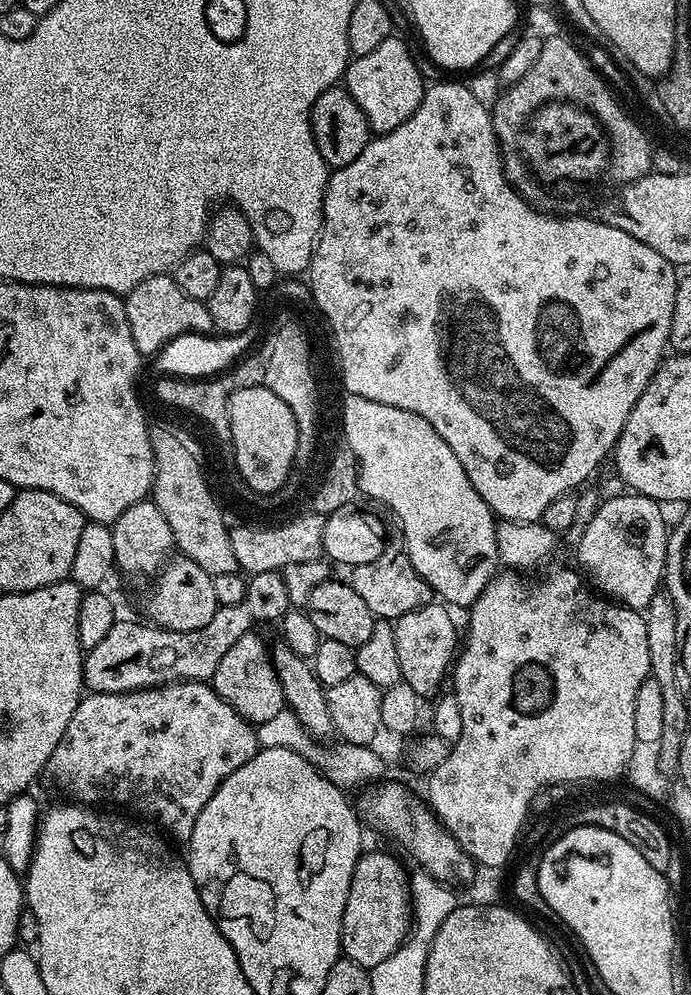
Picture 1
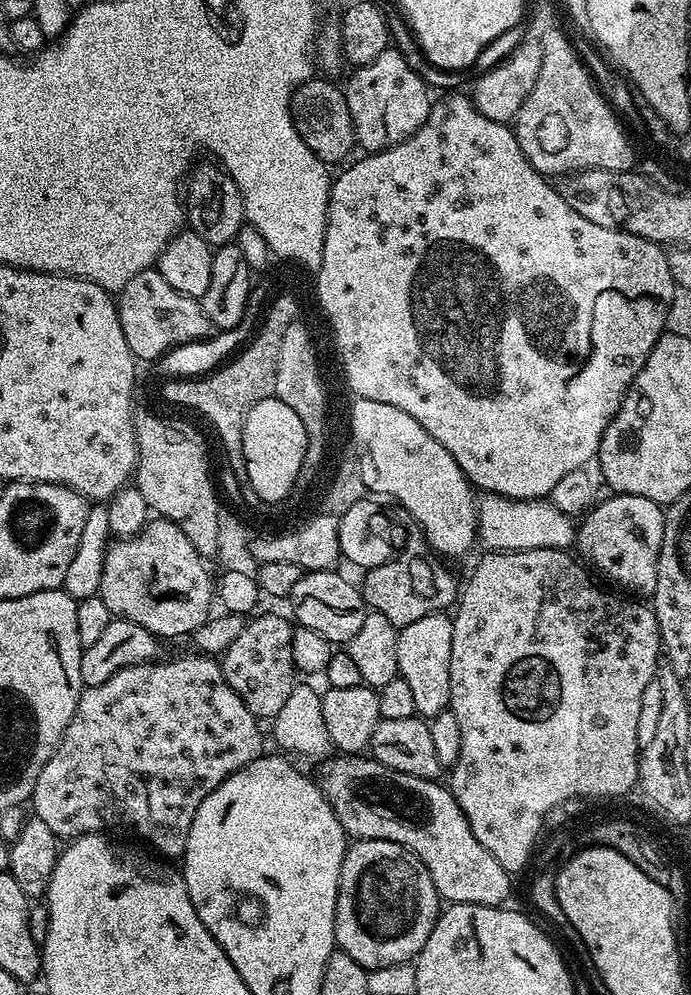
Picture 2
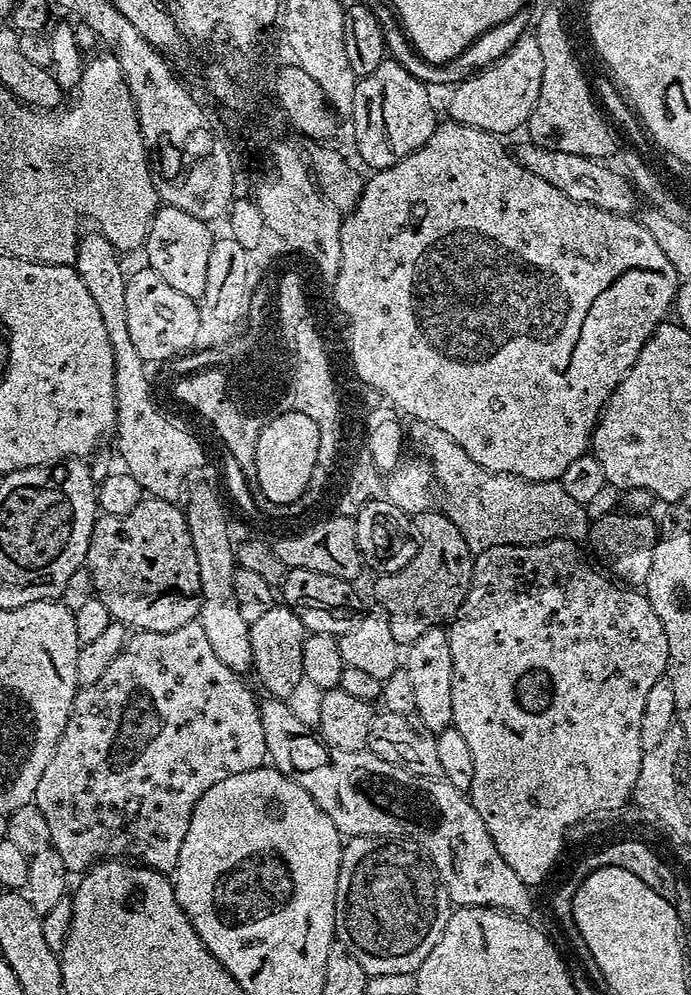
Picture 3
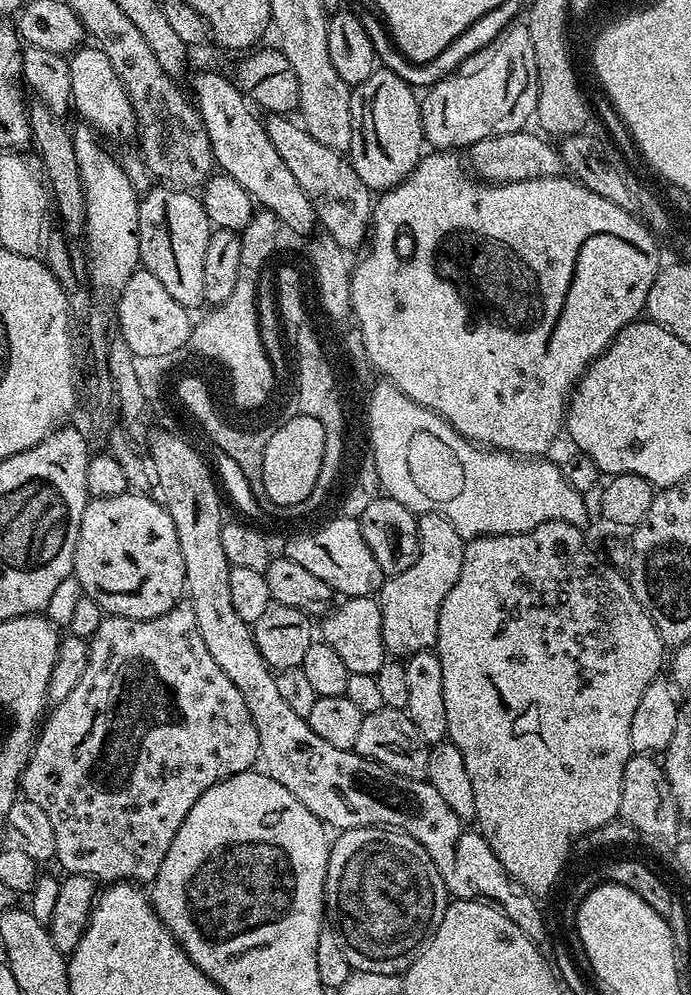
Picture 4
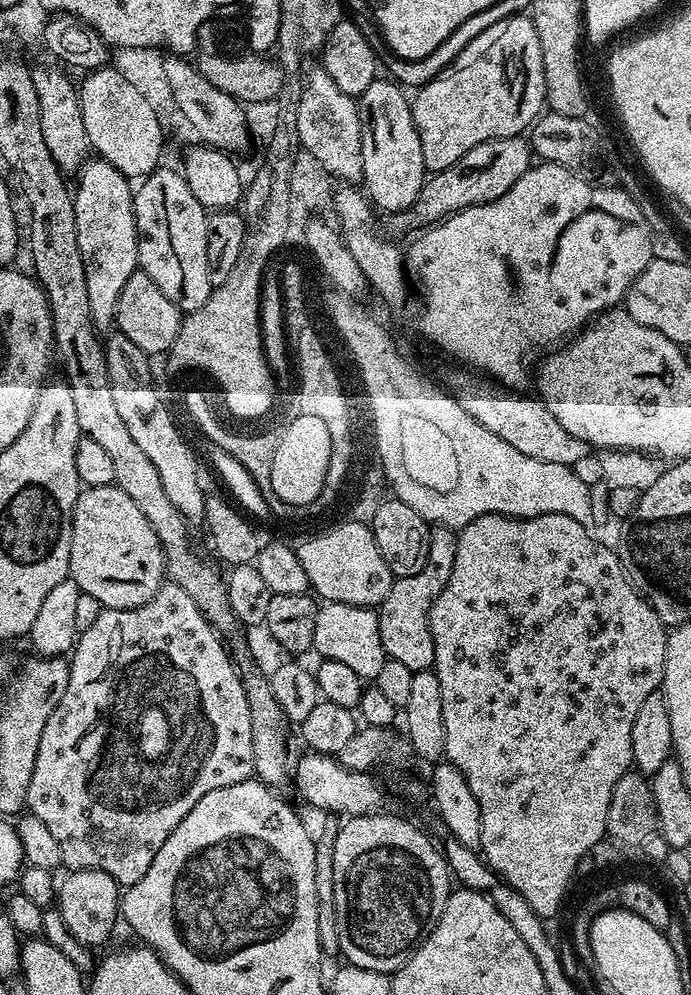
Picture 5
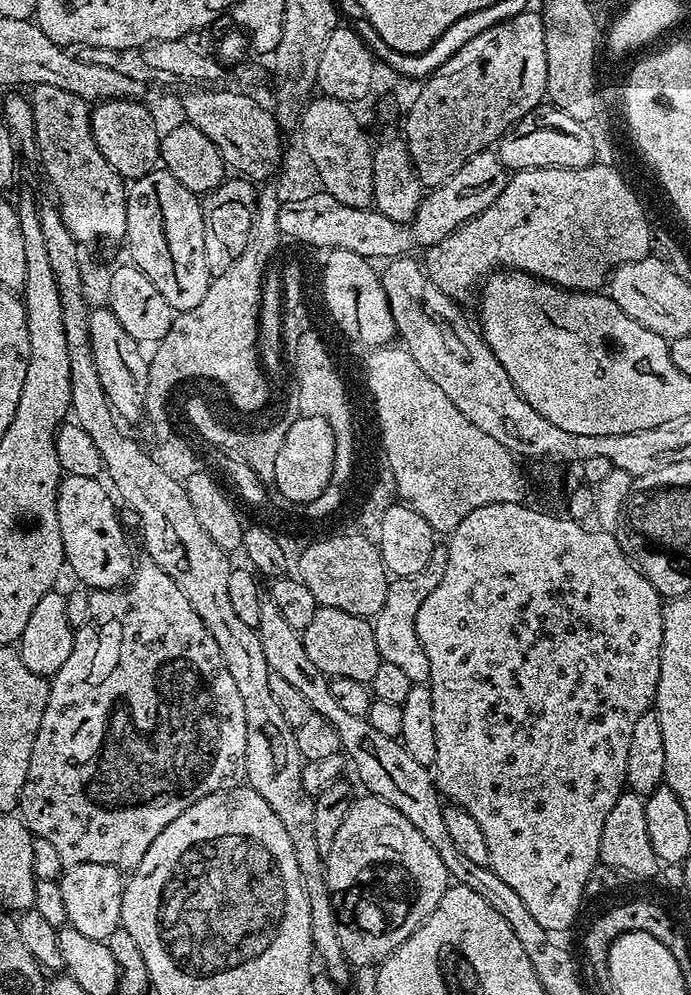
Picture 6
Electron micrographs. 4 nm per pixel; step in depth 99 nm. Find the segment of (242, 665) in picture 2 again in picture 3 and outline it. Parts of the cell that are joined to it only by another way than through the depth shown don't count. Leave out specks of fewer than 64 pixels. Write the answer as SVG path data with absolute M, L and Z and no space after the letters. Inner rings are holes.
M274 606L270 610L266 610L266 614L262 614L262 618L258 618L258 622L248 625L248 633L250 634L250 650L252 651L251 671L256 671L256 676L260 679L260 684L265 688L267 695L272 698L287 698L290 690L294 690L294 686L298 686L298 682L304 679L304 671L302 670L302 642L306 635L306 630L302 626L302 618L298 618L298 614L294 614L294 610L283 606Z

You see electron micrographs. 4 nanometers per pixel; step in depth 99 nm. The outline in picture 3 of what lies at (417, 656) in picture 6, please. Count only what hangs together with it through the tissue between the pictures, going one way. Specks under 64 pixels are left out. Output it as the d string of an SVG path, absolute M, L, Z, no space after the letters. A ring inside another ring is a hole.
M414 512L410 519L412 531L416 533L414 558L410 558L402 570L381 575L376 584L379 611L390 622L394 642L401 646L412 644L414 638L426 630L441 627L455 613L468 593L474 559L462 534L458 534L458 526L454 526L443 512Z

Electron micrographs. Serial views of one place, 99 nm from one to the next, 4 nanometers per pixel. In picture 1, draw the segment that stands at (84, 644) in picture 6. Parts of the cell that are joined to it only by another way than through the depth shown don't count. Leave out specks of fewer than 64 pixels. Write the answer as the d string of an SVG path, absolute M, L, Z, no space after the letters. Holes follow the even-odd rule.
M178 680L175 684L162 684L158 688L140 688L137 692L93 692L85 695L78 702L78 706L74 710L74 718L70 718L70 726L66 726L64 731L64 737L58 742L58 746L54 746L54 754L50 754L48 759L48 767L46 769L47 775L52 775L52 780L65 792L69 801L85 806L100 806L100 803L104 804L117 804L120 808L129 808L132 812L137 812L140 816L145 816L149 820L149 825L155 826L161 833L169 832L174 839L180 840L180 842L186 842L190 838L190 834L194 830L194 822L198 822L198 814L202 814L202 806L206 806L206 802L210 802L210 798L218 790L218 786L222 786L222 782L226 782L226 778L230 778L230 774L234 774L234 770L238 770L238 766L246 766L246 762L250 762L250 758L254 758L254 754L258 751L258 745L256 742L256 730L253 725L249 724L247 720L241 718L236 713L234 706L230 706L224 701L224 699L212 689L211 683L202 680Z

